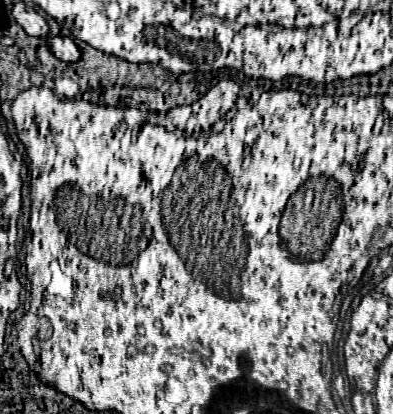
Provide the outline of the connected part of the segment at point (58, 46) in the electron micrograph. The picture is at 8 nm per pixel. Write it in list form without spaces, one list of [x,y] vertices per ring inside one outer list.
[[[49,37],[49,47],[53,55],[65,63],[77,63],[81,59],[79,47],[69,37]]]

